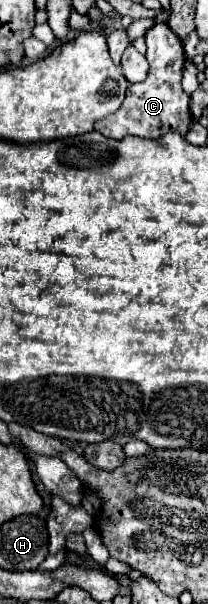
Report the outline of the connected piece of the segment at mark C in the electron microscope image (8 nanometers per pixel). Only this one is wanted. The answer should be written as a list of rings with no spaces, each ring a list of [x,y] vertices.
[[[158,21],[152,29],[146,31],[146,59],[150,63],[148,77],[142,83],[134,83],[126,91],[126,99],[122,107],[112,113],[106,119],[100,119],[96,123],[96,131],[102,133],[104,137],[112,139],[122,139],[126,135],[134,137],[146,137],[146,139],[158,139],[164,133],[178,131],[182,137],[188,133],[190,123],[192,123],[192,113],[188,109],[190,97],[182,89],[182,69],[184,69],[184,49],[182,41],[176,37],[176,33],[168,27],[168,23]]]

